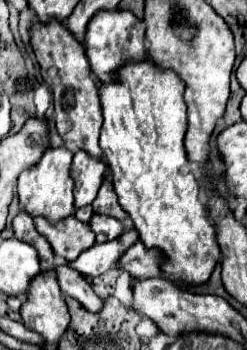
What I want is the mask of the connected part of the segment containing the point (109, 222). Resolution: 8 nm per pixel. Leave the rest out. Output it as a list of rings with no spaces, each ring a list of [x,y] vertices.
[[[92,215],[90,227],[96,233],[96,243],[114,241],[116,237],[124,233],[124,227],[120,221],[116,221],[114,217],[104,217],[104,215]]]

